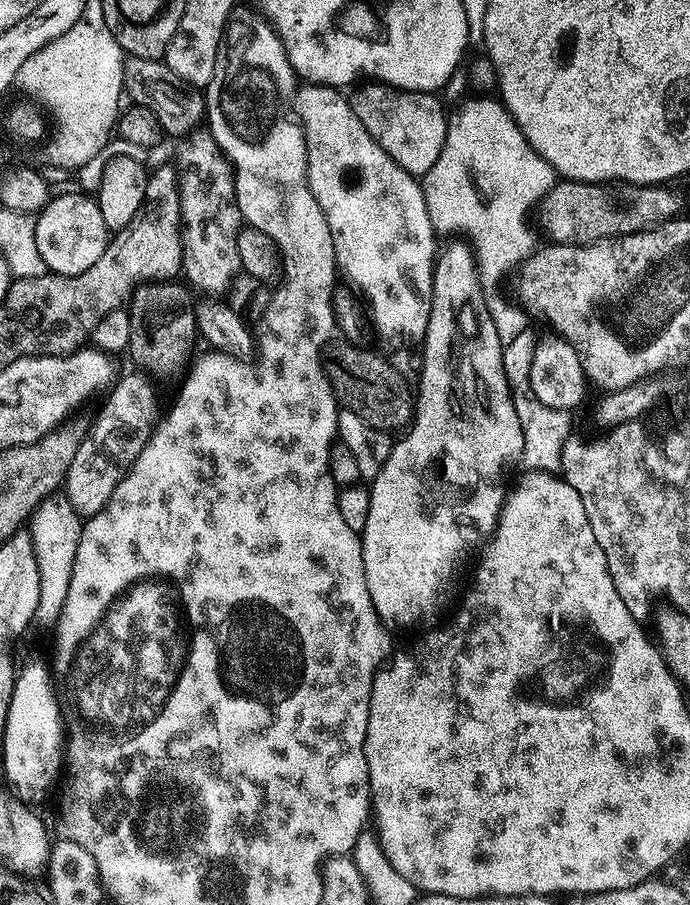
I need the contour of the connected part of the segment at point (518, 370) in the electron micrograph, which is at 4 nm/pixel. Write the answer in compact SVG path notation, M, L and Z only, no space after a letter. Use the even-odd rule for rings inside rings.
M529 330L517 334L509 344L504 345L502 354L502 366L508 379L508 385L512 391L514 410L518 414L518 422L522 425L522 454L520 455L523 467L531 472L548 472L556 474L560 472L562 462L562 446L568 437L573 435L572 420L567 411L551 408L538 398L532 389L532 363L534 362L534 350L538 339L537 333Z

